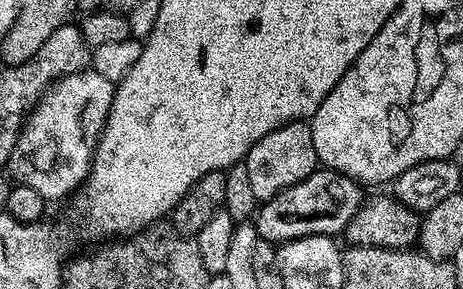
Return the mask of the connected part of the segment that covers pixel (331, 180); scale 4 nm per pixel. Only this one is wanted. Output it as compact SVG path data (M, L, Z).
M317 168L300 183L278 192L263 203L254 215L256 233L265 242L279 244L302 236L343 235L350 224L354 212L358 212L362 201L361 183L347 178L337 170Z

